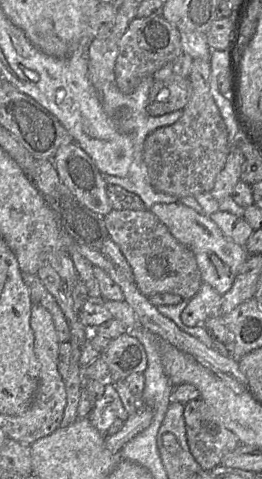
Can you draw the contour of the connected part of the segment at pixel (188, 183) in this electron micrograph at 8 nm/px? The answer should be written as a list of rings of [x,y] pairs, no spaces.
[[[193,59],[191,94],[182,116],[174,124],[154,130],[144,141],[143,158],[150,183],[158,192],[178,198],[211,192],[232,147],[237,147],[229,144],[226,125],[210,93],[210,70],[209,60]]]

